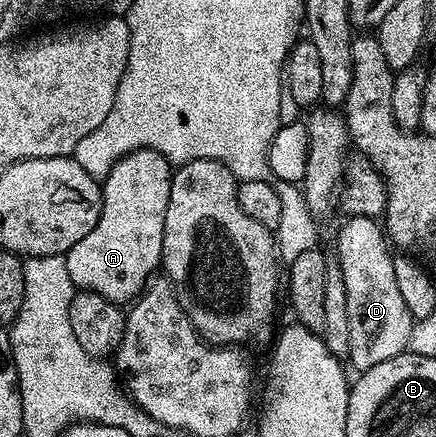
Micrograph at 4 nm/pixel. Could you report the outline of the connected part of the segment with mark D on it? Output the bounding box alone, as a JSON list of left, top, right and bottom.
[335,216,414,370]

